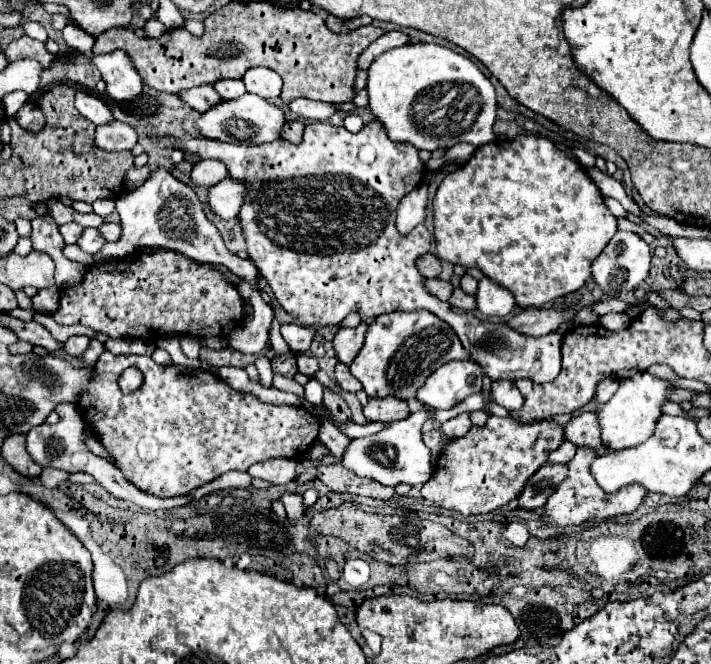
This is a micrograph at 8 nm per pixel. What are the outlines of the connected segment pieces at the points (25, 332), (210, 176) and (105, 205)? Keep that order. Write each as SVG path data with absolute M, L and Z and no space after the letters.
M10 318L10 322L4 324L4 326L8 326L20 340L30 342L32 346L42 346L42 348L46 348L48 352L54 352L54 350L62 348L62 344L56 342L56 340L50 336L50 332L48 332L42 324L38 324L38 322L34 322L34 320L32 320L32 322L22 322L22 320L18 320L18 318Z
M200 160L190 172L190 180L196 186L214 186L228 176L228 170L218 160Z
M102 198L102 200L96 200L96 202L92 204L92 208L94 208L96 214L100 214L100 216L104 218L104 216L108 216L110 212L114 212L116 204L114 204L112 198Z

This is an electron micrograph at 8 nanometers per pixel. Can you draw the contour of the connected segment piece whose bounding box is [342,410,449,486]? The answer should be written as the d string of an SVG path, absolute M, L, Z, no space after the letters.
M426 410L410 414L406 420L392 422L384 426L374 436L366 438L354 438L346 446L342 454L342 466L350 472L354 472L360 478L372 478L380 482L382 486L396 486L396 484L408 484L408 486L422 486L430 480L432 476L432 460L437 457L449 443L449 439L444 439L440 443L439 450L431 450L422 441L422 424L424 420L432 420L432 416Z

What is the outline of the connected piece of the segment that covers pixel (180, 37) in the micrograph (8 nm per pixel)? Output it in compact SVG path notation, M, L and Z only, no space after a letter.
M230 2L222 6L220 10L212 12L204 20L206 30L202 36L192 36L184 28L168 30L160 38L138 38L130 28L110 28L108 32L100 34L96 38L96 44L92 48L94 54L108 54L114 50L128 52L128 58L136 66L142 82L154 90L160 92L170 92L178 94L184 88L200 86L200 84L214 84L216 80L224 78L242 78L246 70L252 66L266 66L276 70L282 80L282 102L290 102L296 98L308 98L308 100L320 100L328 104L340 104L340 102L352 102L354 98L354 76L356 76L356 60L360 52L376 38L382 36L382 28L378 26L362 26L346 34L334 34L326 28L324 20L310 12L310 10L300 10L300 8L276 8L268 2L250 2L250 4L240 4L240 2Z

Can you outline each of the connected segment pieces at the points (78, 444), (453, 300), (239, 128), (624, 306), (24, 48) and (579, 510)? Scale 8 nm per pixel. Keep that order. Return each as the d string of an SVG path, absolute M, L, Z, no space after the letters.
M58 404L56 406L56 412L60 416L60 422L54 424L54 426L48 426L48 424L40 424L36 428L32 428L28 434L26 434L26 448L28 448L28 454L32 456L32 460L36 464L40 464L42 468L50 466L50 468L60 468L60 470L66 470L66 472L86 472L90 476L94 476L94 480L98 484L102 484L112 496L120 498L120 500L126 500L126 502L132 502L144 510L168 510L168 508L178 508L178 506L184 506L188 504L192 498L190 496L172 496L172 498L156 498L156 496L150 496L146 492L140 492L134 484L128 484L128 480L124 480L124 476L120 476L120 470L118 468L112 468L112 464L100 456L94 456L86 444L84 444L84 420L78 412L78 408L74 404Z
M452 274L451 283L454 286L454 292L452 292L452 296L450 296L450 306L454 306L454 308L460 308L460 310L466 310L466 312L472 312L476 306L476 298L474 296L468 296L468 294L464 294L462 292L462 288L460 288L460 277L456 274Z
M246 92L240 98L234 100L222 100L220 104L212 106L208 112L204 112L198 120L194 120L194 126L198 128L200 136L214 138L222 142L238 142L238 144L264 144L280 138L280 130L284 126L284 112L266 102L264 98Z
M602 300L602 302L596 302L594 304L594 310L596 310L596 314L608 314L608 312L628 312L632 306L628 304L628 302L624 302L624 300Z
M22 36L18 40L12 40L6 50L4 50L8 62L16 62L16 60L22 60L22 58L32 58L36 62L42 64L42 68L50 68L52 62L60 56L60 54L52 54L46 50L46 46L38 40L32 40L28 36Z
M582 448L568 462L566 478L558 484L558 488L554 490L554 494L546 500L546 504L542 508L542 516L546 518L546 524L580 526L592 518L608 520L608 518L614 518L620 514L632 514L642 504L642 498L646 496L646 492L644 492L644 488L640 488L640 484L630 484L628 488L622 488L620 492L616 492L616 496L604 496L604 492L600 492L600 488L596 488L596 482L592 480L592 474L588 472L588 466L592 464L594 458L596 458L596 454L592 450Z

